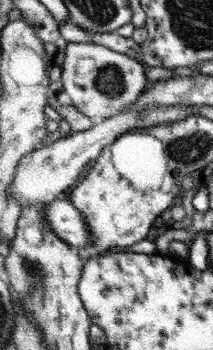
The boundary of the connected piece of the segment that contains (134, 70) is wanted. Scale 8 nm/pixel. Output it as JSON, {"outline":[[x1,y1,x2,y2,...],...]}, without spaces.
{"outline":[[95,42,68,43,62,75,65,92,73,106,92,121,121,115,146,92,149,80,145,67,138,59]]}

